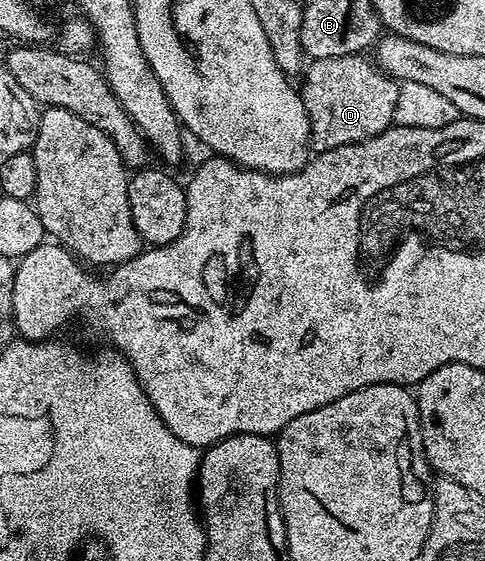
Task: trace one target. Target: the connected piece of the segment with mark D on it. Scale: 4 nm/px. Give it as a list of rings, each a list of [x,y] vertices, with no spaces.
[[[342,55],[341,57],[318,57],[305,68],[298,92],[308,116],[308,143],[313,154],[334,151],[338,147],[357,145],[378,136],[394,124],[394,107],[398,107],[399,84],[387,77],[364,55]]]

